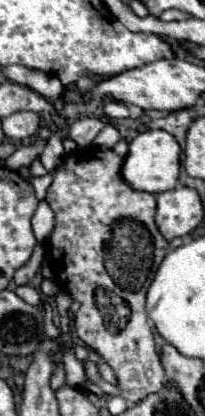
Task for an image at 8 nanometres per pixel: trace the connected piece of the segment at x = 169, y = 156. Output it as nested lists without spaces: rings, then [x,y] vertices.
[[[163,129],[143,131],[129,143],[129,153],[123,163],[123,179],[129,187],[135,187],[137,191],[147,191],[147,193],[169,191],[177,185],[179,179],[179,167],[181,167],[179,157],[181,157],[181,147],[171,133]]]

